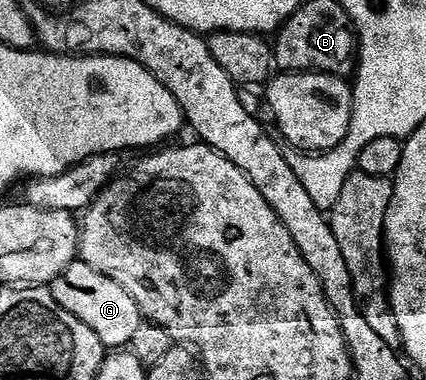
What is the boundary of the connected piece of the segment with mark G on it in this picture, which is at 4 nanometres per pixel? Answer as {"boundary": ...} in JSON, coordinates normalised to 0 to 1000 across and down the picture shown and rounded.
{"boundary":[[[178,682],[153,713],[120,739],[124,784],[134,784],[134,805],[162,816],[171,837],[200,847],[228,889],[237,889],[244,918],[289,921],[305,908],[322,858],[338,853],[336,824],[326,818],[322,795],[312,795],[305,774],[265,732],[237,721],[237,711],[218,711],[197,684]]]}

